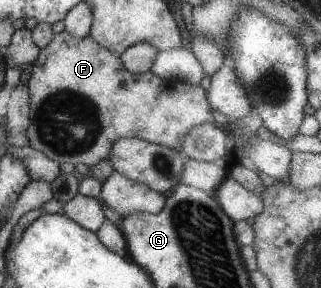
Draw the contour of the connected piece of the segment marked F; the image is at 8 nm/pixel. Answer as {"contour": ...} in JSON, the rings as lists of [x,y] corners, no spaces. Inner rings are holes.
{"contour":[[[65,31],[54,35],[53,40],[39,51],[26,87],[30,106],[26,131],[29,146],[59,165],[81,163],[89,168],[108,159],[113,141],[121,138],[137,138],[180,150],[181,137],[189,129],[201,123],[214,123],[212,111],[205,101],[205,91],[199,84],[162,79],[149,70],[129,73],[123,69],[119,56],[97,45],[89,34],[83,38],[73,38]]]}

